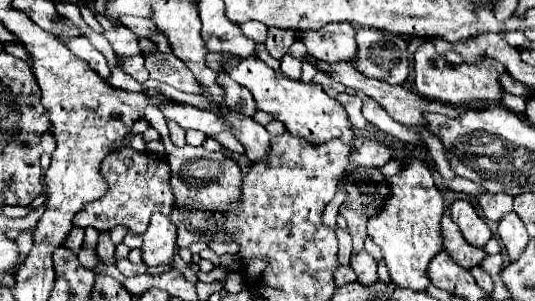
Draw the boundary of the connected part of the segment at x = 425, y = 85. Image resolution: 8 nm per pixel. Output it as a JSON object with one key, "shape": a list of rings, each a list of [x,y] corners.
{"shape":[[[425,42],[423,48],[415,54],[415,88],[421,96],[429,100],[441,100],[447,104],[467,106],[471,102],[487,102],[499,104],[501,102],[501,82],[499,76],[506,71],[499,62],[485,60],[481,64],[463,64],[463,66],[447,66],[446,60],[437,56],[433,44]]]}

